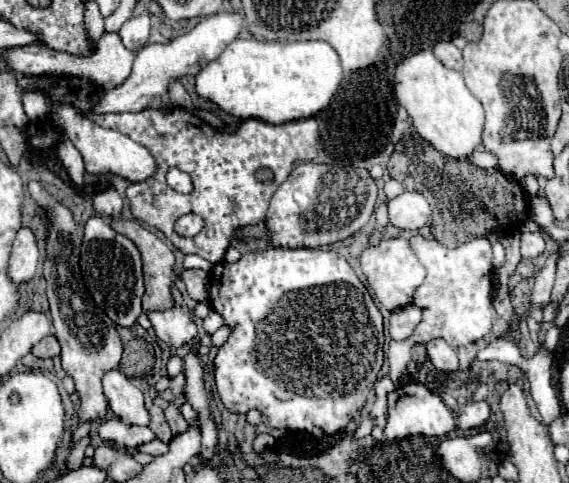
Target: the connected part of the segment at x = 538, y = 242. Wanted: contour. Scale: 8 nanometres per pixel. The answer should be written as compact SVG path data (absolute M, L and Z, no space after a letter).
M542 232L522 234L520 252L522 252L522 256L526 256L526 258L532 258L532 256L542 254L542 252L544 252L544 238L542 238Z

